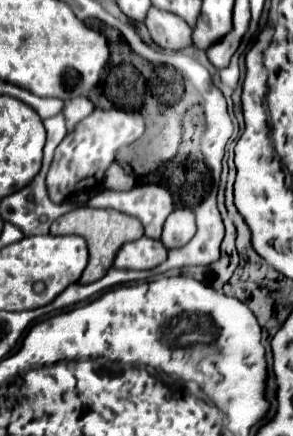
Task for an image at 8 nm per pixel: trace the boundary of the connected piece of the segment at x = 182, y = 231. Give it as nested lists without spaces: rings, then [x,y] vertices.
[[[174,209],[164,223],[162,243],[168,249],[178,249],[186,245],[194,237],[194,233],[196,233],[194,213],[190,209]]]

